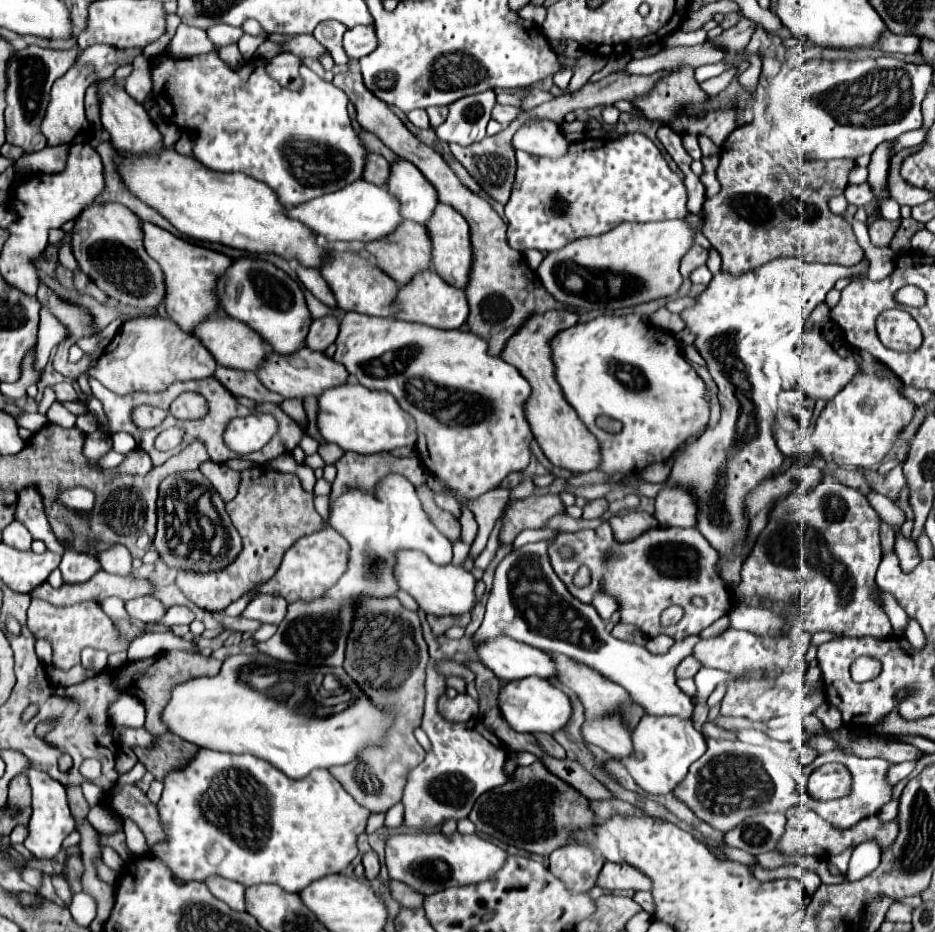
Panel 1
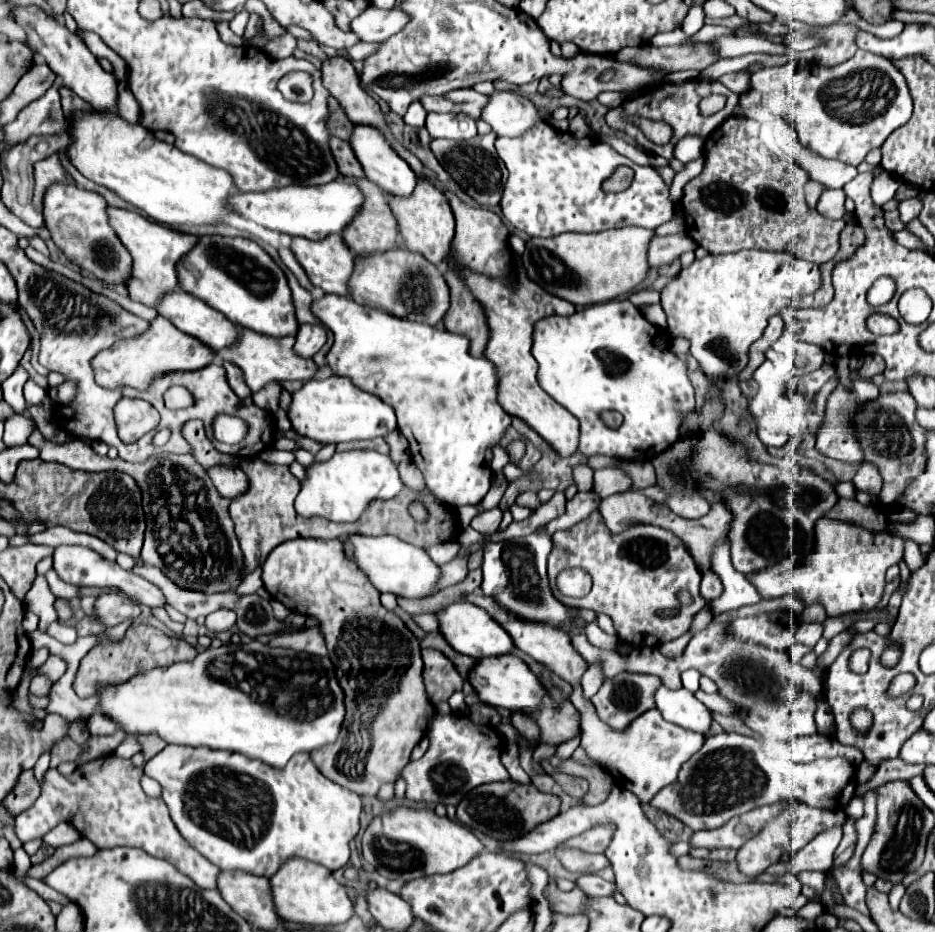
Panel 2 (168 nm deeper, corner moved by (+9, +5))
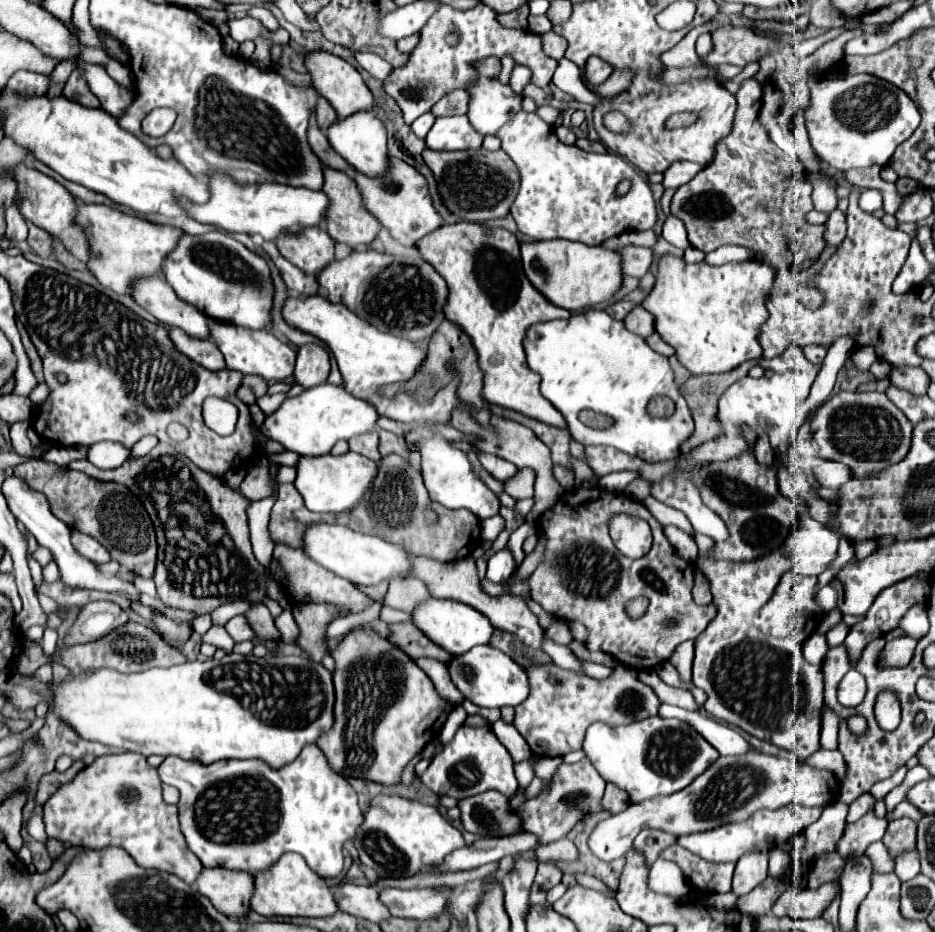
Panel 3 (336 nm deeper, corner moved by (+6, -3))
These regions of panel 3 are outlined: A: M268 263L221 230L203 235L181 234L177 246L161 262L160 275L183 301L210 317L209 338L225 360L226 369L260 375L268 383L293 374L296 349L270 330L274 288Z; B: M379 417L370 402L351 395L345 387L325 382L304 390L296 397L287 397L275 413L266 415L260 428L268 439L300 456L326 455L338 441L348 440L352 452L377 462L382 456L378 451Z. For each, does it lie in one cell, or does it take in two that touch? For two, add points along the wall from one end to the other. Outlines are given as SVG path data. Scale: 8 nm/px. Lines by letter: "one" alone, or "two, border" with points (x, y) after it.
A: two, border (211, 321), (215, 319), (256, 329), (269, 328)
B: two, border (376, 431), (372, 430), (357, 434), (348, 440)

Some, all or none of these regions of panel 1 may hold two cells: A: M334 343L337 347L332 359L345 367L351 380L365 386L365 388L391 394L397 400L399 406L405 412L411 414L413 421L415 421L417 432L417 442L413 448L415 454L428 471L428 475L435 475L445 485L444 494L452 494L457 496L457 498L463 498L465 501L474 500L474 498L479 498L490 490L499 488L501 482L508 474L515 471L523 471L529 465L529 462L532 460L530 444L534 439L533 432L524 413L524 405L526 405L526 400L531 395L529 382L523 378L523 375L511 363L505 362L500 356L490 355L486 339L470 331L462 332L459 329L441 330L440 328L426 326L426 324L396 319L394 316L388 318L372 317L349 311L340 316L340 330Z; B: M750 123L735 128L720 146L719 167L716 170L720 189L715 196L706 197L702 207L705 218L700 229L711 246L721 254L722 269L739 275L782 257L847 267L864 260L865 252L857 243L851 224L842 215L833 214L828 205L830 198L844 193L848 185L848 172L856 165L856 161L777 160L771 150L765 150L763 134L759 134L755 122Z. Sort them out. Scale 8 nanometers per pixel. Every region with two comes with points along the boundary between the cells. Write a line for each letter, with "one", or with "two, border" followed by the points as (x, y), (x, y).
A: one
B: one

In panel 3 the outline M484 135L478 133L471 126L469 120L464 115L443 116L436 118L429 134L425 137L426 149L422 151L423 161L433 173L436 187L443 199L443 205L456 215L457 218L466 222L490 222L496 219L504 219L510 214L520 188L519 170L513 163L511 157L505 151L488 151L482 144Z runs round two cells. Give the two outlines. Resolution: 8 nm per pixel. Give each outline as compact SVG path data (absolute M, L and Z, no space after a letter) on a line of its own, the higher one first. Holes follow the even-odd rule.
M464 115L436 118L425 137L426 148L434 151L468 151L480 149L484 135L471 126Z
M480 149L468 151L422 151L423 161L433 173L443 205L466 222L490 222L510 214L520 188L519 170L505 151Z

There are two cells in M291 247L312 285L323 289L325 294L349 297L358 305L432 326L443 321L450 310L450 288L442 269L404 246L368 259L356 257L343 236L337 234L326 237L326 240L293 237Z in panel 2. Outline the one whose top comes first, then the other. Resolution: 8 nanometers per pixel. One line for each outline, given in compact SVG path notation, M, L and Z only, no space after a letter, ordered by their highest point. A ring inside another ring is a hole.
M333 234L326 240L310 240L304 237L293 237L291 251L306 270L314 287L324 290L325 294L351 298L350 280L353 278L355 253L351 251L343 236Z
M404 246L368 259L356 257L349 286L351 299L358 305L390 313L399 319L434 326L443 321L446 312L450 310L450 288L442 269L430 264L420 253L413 253Z

